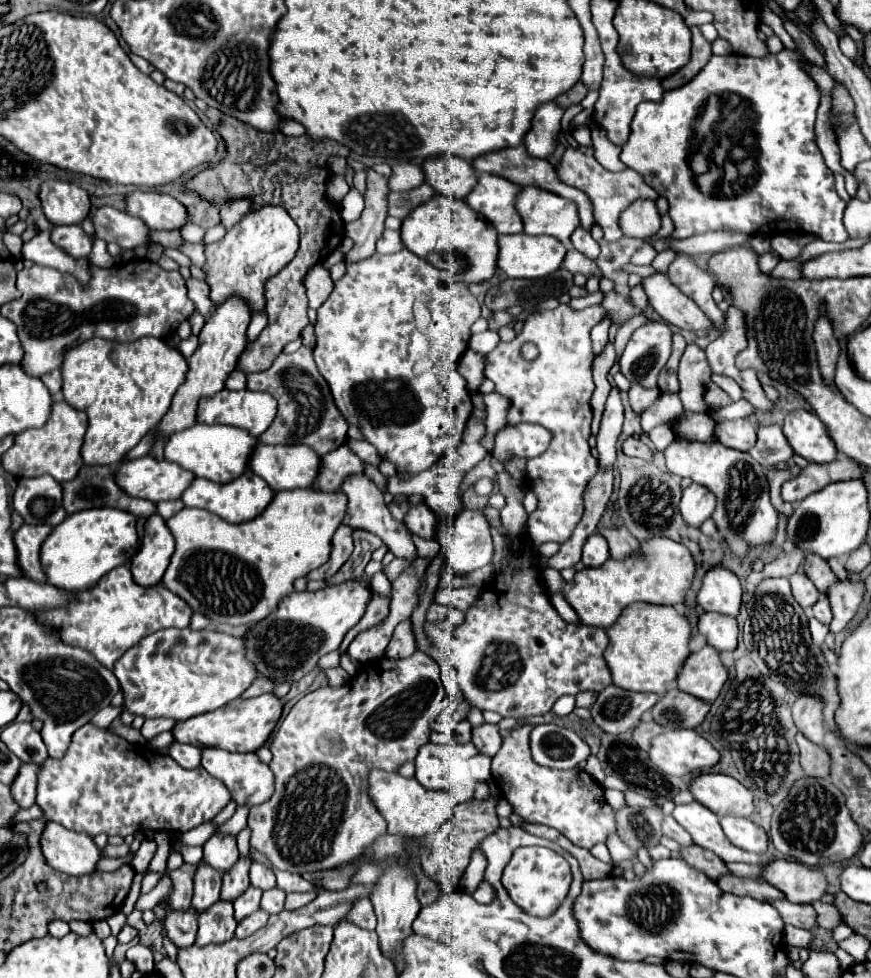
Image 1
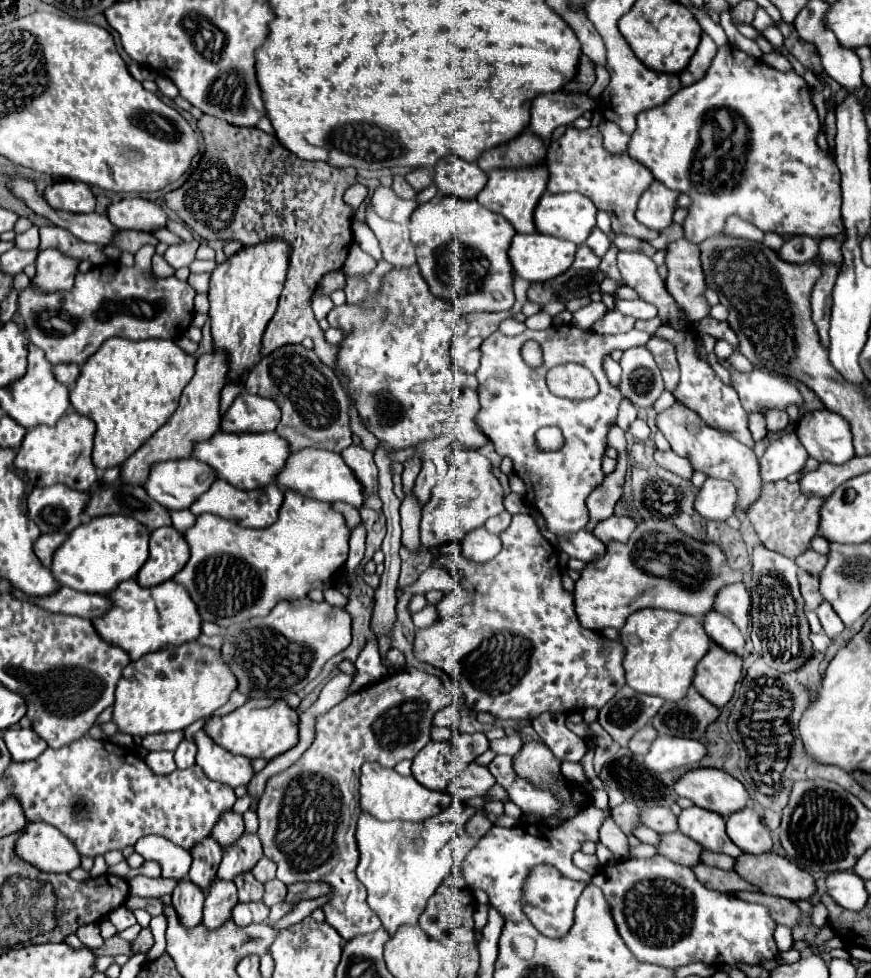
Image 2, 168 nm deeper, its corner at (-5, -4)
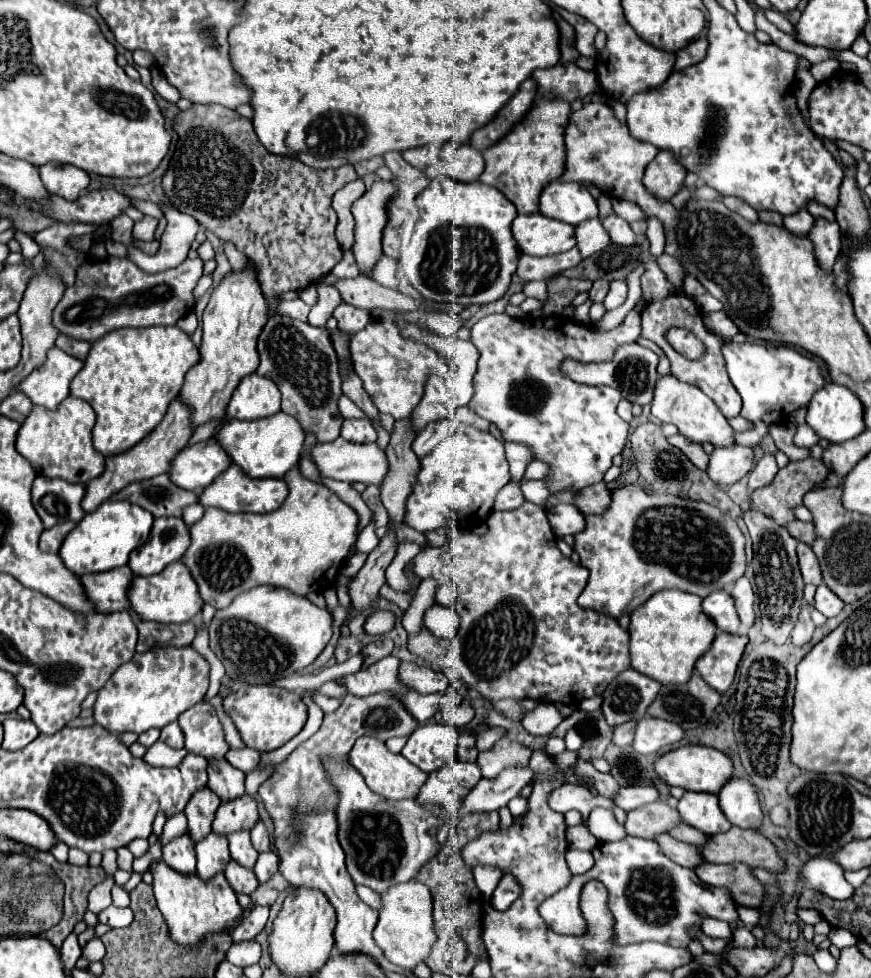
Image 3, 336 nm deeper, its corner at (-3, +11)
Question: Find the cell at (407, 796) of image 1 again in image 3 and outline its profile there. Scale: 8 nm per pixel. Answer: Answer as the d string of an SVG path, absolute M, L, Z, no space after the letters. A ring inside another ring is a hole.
M360 736L354 744L354 748L348 754L350 764L364 776L368 788L386 800L404 800L404 798L414 798L416 792L420 790L420 784L428 778L424 772L420 772L414 764L410 764L402 754L394 754L386 748L384 742L380 742L374 736Z

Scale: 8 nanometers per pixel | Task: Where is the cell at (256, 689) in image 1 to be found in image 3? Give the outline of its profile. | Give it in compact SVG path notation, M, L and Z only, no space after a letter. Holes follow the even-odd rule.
M200 702L188 712L182 712L178 716L178 726L184 732L184 746L188 752L204 758L226 756L230 746L224 740L222 724L218 722L216 710L210 704Z

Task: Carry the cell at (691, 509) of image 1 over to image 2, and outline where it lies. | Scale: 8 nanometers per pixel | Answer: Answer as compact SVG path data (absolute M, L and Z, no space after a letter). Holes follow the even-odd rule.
M706 479L694 499L694 511L704 519L726 521L730 515L734 515L734 499L736 491L732 483L720 479Z

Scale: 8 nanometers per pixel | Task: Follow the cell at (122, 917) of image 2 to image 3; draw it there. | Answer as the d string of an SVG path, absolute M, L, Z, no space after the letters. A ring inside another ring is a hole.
M110 906L106 910L102 910L98 914L98 922L100 924L108 924L112 930L116 928L124 928L132 922L132 910L130 908L116 908L116 906Z

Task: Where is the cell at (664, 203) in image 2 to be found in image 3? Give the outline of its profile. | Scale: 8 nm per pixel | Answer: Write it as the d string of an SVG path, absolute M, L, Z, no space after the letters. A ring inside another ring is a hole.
M660 150L646 168L644 184L648 192L658 200L670 200L684 186L686 172L688 170L674 160L672 152Z

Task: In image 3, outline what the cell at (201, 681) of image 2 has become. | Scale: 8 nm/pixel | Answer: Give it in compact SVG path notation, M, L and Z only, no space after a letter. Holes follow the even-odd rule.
M152 648L136 654L124 668L98 690L94 702L94 722L108 732L136 732L142 734L150 728L164 728L174 722L184 710L202 702L208 690L210 664L194 648Z

